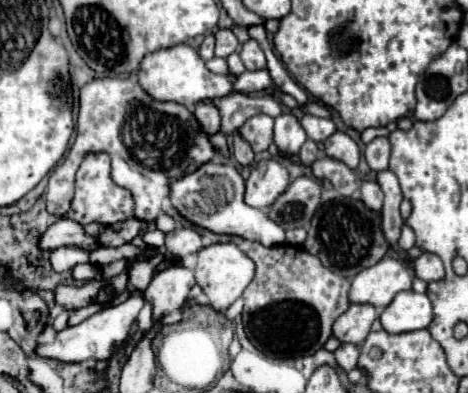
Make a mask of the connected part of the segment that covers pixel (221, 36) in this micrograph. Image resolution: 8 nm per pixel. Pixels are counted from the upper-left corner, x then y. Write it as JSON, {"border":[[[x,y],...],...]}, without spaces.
{"border":[[[217,30],[215,32],[215,38],[217,38],[215,56],[219,56],[219,58],[227,58],[239,46],[239,42],[237,42],[237,38],[235,38],[235,34],[231,30]]]}

